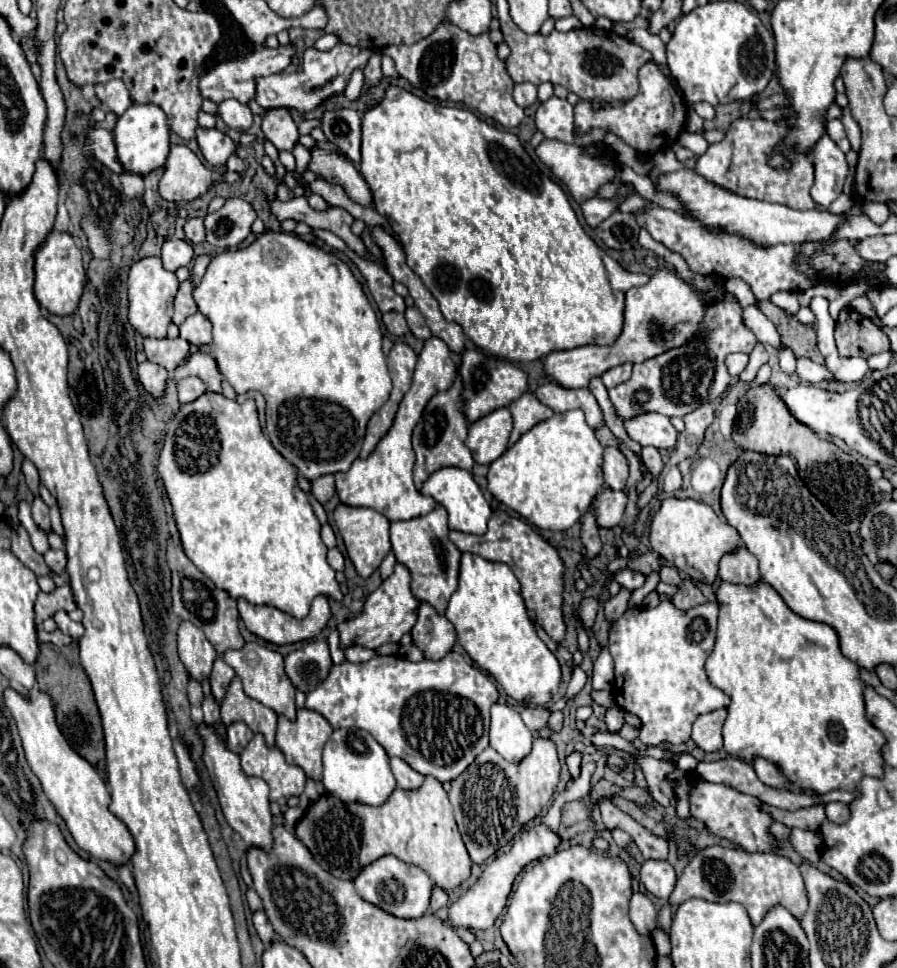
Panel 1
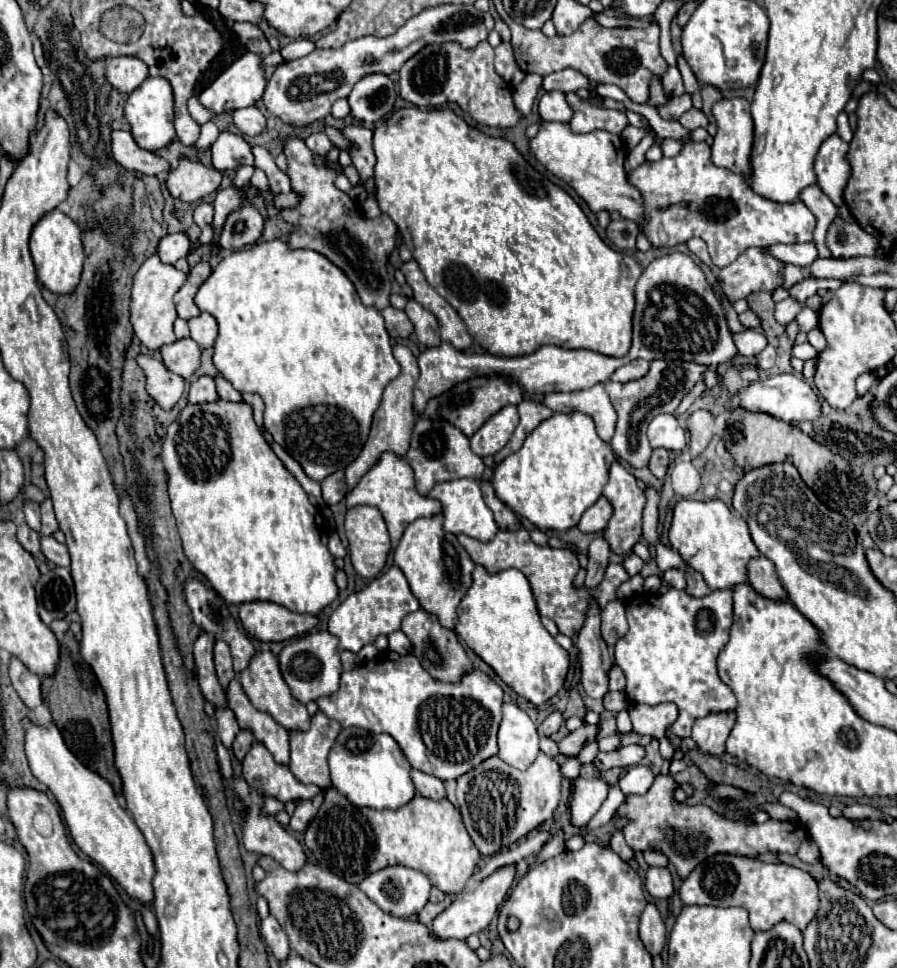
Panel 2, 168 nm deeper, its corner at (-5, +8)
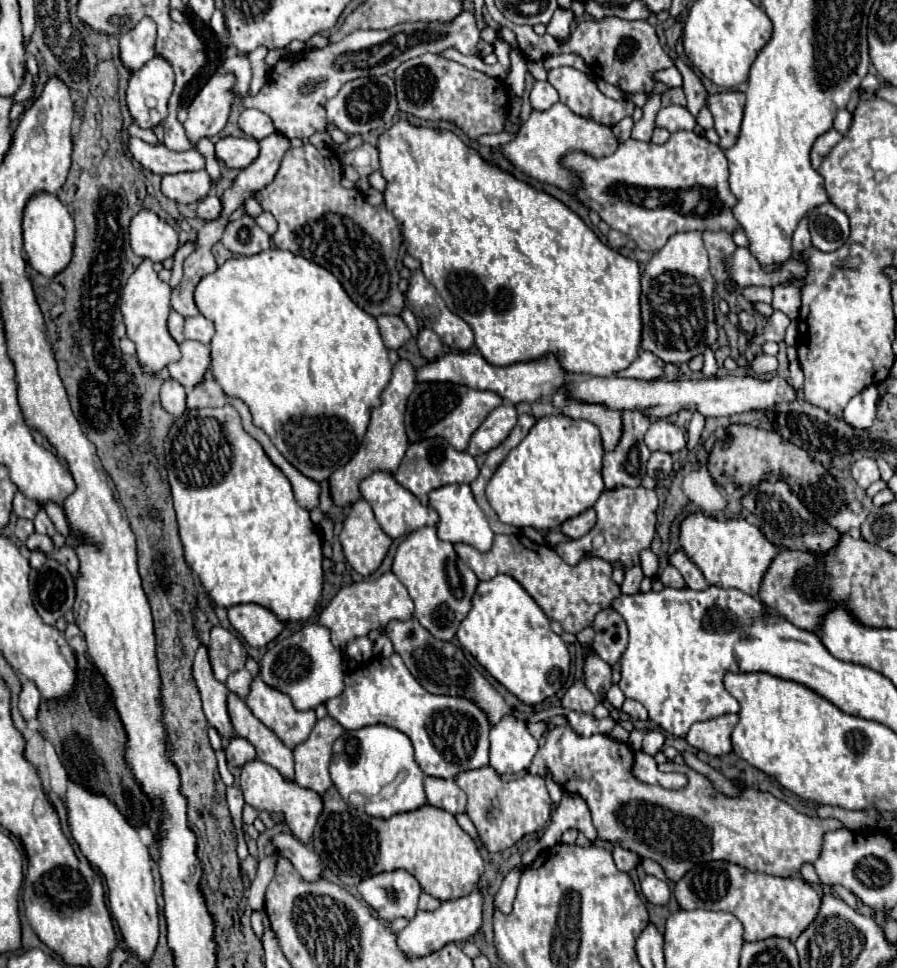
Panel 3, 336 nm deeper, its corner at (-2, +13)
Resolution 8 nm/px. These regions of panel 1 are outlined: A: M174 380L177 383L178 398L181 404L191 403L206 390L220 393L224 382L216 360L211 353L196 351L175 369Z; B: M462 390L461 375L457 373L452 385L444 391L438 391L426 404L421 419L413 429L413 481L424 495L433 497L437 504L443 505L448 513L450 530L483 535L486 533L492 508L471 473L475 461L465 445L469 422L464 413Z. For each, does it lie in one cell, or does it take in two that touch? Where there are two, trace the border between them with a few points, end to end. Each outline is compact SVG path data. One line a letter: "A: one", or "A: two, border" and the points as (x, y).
A: two, border (176, 381), (185, 376), (195, 375), (205, 384), (207, 389)
B: two, border (470, 471), (459, 466), (440, 466), (423, 481), (419, 490)

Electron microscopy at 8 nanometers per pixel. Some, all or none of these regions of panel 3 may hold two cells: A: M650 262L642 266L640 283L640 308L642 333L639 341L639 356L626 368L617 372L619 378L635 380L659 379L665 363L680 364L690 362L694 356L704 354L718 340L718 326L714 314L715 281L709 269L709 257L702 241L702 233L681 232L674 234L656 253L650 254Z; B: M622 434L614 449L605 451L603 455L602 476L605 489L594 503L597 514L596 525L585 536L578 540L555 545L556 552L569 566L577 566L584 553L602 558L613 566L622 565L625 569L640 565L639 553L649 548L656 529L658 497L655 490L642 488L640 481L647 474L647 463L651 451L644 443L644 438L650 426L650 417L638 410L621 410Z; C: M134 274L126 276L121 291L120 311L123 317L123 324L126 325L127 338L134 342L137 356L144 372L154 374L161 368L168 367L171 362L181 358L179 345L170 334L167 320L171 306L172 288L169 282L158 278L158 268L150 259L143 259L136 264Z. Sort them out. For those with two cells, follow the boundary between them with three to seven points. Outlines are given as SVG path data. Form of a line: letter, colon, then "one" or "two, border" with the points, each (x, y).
A: two, border (640, 350), (646, 349), (651, 351), (665, 362)
B: two, border (639, 485), (634, 487), (618, 485), (605, 488)
C: one

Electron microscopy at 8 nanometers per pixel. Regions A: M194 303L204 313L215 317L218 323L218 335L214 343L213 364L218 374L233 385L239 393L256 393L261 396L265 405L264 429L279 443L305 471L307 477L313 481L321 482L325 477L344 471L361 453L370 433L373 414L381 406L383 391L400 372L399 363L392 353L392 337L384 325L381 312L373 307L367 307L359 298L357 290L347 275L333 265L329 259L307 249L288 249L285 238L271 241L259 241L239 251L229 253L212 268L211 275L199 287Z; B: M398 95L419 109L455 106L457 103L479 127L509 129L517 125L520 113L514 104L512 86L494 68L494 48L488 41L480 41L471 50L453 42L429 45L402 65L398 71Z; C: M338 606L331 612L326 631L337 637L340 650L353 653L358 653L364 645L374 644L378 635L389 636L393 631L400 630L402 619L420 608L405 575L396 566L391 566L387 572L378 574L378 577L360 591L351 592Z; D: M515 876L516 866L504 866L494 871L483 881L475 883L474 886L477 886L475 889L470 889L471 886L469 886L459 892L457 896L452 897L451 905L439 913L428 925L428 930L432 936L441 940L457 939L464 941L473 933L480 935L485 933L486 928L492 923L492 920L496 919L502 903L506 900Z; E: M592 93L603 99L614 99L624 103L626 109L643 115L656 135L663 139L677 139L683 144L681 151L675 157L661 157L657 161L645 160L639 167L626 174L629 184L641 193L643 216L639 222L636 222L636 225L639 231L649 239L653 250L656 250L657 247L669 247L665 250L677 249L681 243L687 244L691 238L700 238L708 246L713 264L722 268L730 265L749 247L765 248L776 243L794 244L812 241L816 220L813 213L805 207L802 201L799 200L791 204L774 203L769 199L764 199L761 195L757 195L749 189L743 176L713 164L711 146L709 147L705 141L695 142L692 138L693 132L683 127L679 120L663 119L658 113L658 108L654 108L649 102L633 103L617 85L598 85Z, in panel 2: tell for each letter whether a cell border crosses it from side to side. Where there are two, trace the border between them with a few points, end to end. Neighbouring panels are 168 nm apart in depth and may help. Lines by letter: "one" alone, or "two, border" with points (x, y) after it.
A: one
B: one
C: one
D: one
E: one

